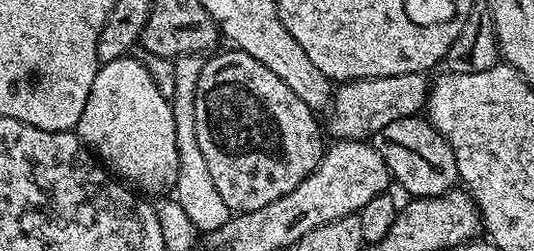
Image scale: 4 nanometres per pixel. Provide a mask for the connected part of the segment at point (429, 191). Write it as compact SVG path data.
M414 116L395 120L395 124L387 124L387 128L374 134L371 144L379 156L383 156L392 181L396 185L398 182L409 193L410 199L434 198L458 185L455 152L451 144L447 144L442 134L430 124L428 117Z

